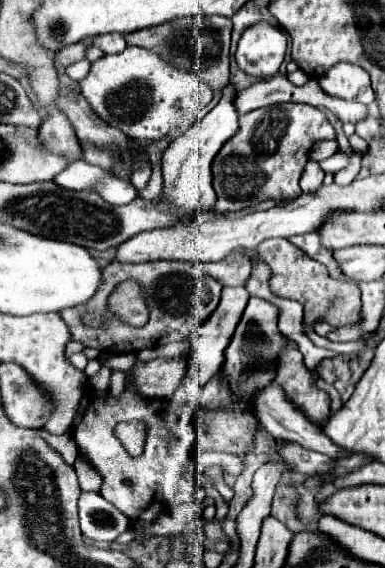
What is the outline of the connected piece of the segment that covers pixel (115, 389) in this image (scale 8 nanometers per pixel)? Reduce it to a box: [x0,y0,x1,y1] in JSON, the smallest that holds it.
[110,370,126,398]

